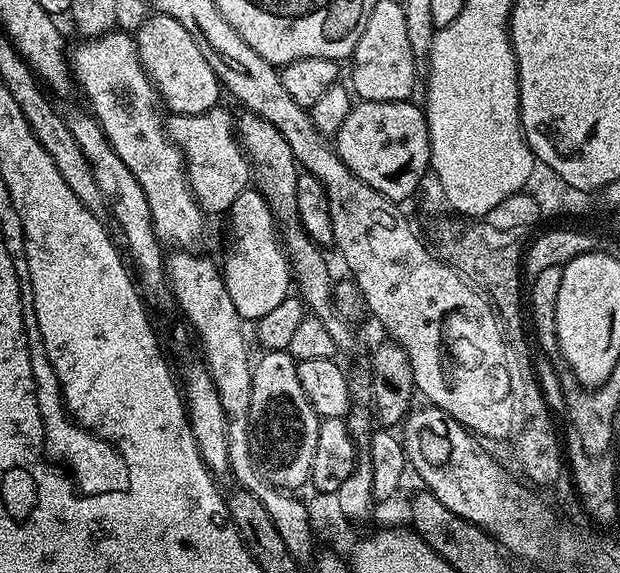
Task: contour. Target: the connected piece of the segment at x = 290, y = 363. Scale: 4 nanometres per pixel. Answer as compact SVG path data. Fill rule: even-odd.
M287 350L265 351L263 355L255 361L250 386L250 422L258 463L273 488L300 490L296 488L307 485L312 474L321 417L316 415L310 398L306 398L302 382L298 382L295 357Z

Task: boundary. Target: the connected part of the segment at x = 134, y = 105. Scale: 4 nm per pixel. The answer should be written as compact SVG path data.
M113 30L80 43L84 44L70 52L75 83L84 91L87 107L102 126L110 146L142 186L146 202L150 202L156 237L165 245L176 244L172 246L180 250L195 249L204 236L206 213L188 185L184 155L168 138L165 117L160 117L160 93L140 63L135 39L127 32Z

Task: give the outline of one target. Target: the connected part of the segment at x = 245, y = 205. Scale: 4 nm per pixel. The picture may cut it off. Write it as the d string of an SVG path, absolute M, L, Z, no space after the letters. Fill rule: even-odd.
M255 187L244 189L228 207L228 253L222 259L224 285L245 322L261 320L270 310L278 307L290 295L293 287L292 266L287 252L282 247L282 237L278 231L278 221L272 207Z

